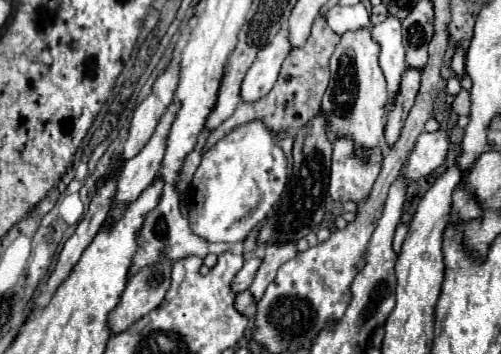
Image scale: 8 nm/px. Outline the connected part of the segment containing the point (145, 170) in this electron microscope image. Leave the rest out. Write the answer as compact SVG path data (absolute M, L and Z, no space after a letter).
M172 101L168 105L168 109L164 111L164 115L160 117L148 143L140 149L140 153L136 157L126 161L120 181L118 181L116 197L112 201L112 219L118 219L122 215L124 203L134 201L154 181L156 173L160 171L162 157L166 153L166 141L168 141L170 127L172 127L180 107L182 105L178 101Z

